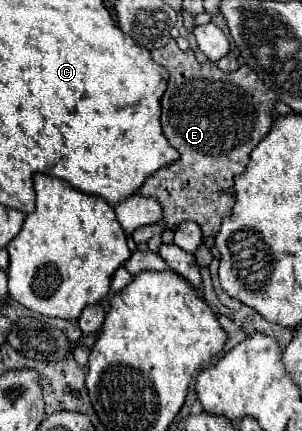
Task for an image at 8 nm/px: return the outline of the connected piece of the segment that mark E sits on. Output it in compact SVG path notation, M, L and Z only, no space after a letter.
M170 39L160 49L152 49L152 59L158 65L162 65L170 75L168 87L160 101L160 109L162 109L160 123L162 123L164 137L174 149L178 149L180 159L158 169L154 175L150 175L138 189L138 195L152 197L160 203L162 219L166 227L174 229L182 221L194 221L200 225L202 237L216 235L220 229L222 217L230 213L232 203L234 203L234 199L228 197L224 189L232 187L232 177L242 173L248 163L248 153L268 133L272 125L274 101L278 97L276 93L266 89L266 85L256 77L256 73L248 65L240 65L240 69L234 73L222 73L220 69L216 69L212 61L198 63L192 49L180 51L176 45L176 39Z

